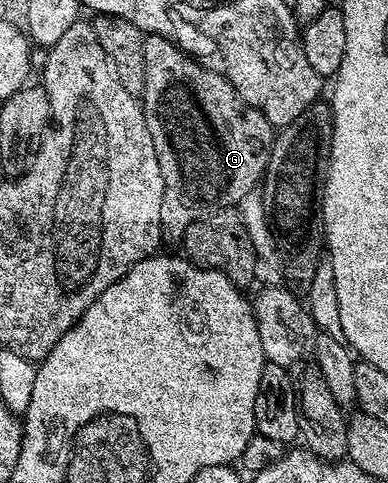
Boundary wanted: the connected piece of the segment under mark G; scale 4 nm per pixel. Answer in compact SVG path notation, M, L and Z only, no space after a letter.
M145 35L144 48L146 49L146 85L144 86L144 94L142 96L142 106L144 116L146 117L146 125L150 129L150 137L156 146L158 165L162 169L162 181L164 182L160 233L167 242L169 239L170 242L179 244L183 240L186 229L190 225L194 225L194 221L198 221L202 217L213 215L219 211L235 208L248 194L255 192L261 186L264 172L268 170L268 158L272 152L274 128L270 121L266 121L266 117L261 111L251 107L236 92L234 85L230 85L230 81L226 81L226 77L222 77L218 73L206 69L201 63L197 63L192 56L187 55L181 47L175 47L166 37L162 37L161 35Z

